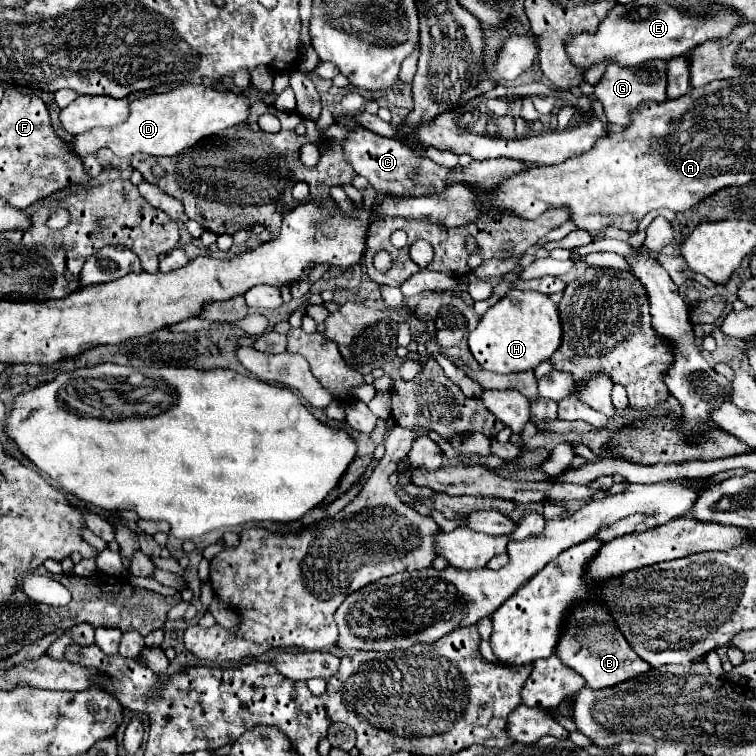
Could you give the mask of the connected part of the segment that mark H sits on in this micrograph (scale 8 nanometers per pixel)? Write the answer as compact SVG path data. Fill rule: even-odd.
M509 290L495 306L491 306L477 328L469 334L469 348L475 360L491 372L511 374L533 370L561 346L561 320L557 304L535 290Z

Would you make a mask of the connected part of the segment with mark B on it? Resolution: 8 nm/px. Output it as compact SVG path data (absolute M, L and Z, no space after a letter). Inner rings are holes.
M587 604L571 612L565 626L565 636L561 636L561 644L557 646L555 654L563 660L563 664L577 670L591 690L613 688L649 670L649 664L645 664L645 660L641 660L629 648L629 644L617 630L611 614L599 604Z

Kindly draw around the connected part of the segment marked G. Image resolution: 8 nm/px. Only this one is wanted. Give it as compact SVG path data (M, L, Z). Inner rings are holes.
M649 60L641 62L633 68L613 68L609 66L595 86L593 96L603 104L605 116L611 124L627 126L629 124L629 112L637 108L645 100L653 102L663 102L665 100L665 84L667 84L667 62L665 60Z

